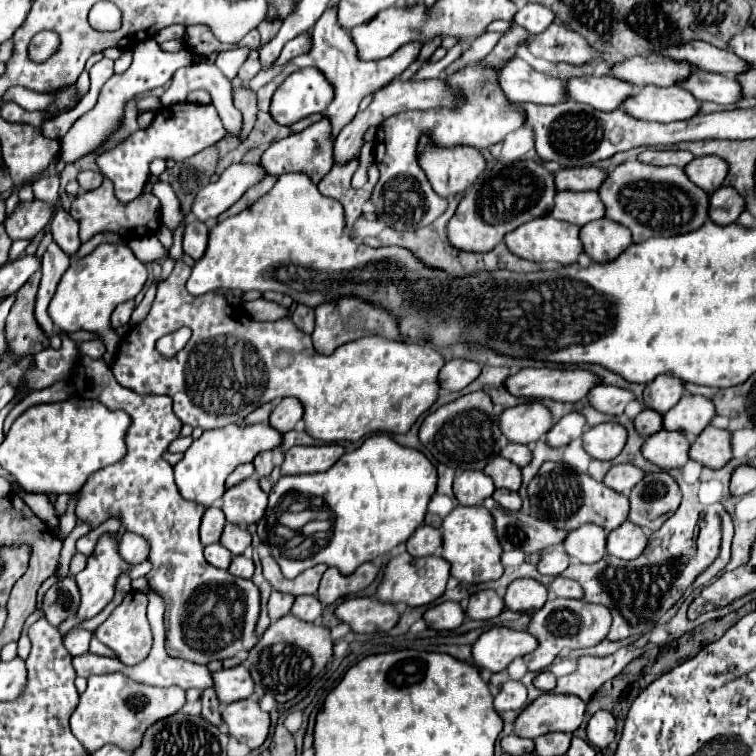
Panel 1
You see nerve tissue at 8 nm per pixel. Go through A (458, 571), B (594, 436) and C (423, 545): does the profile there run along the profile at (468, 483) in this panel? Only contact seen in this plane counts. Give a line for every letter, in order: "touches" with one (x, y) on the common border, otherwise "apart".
A: touches (469, 506)
B: apart
C: apart

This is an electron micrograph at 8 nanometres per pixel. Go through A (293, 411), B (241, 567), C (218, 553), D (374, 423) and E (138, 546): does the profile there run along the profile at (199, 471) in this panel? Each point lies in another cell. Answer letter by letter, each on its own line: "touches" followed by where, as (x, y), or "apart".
A: touches (274, 428)
B: apart
C: apart
D: touches (222, 426)
E: apart

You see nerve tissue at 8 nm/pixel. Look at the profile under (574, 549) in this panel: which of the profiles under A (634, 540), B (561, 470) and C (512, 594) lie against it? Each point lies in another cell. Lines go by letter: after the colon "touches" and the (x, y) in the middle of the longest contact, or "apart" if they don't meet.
A: touches (605, 543)
B: touches (590, 523)
C: apart

